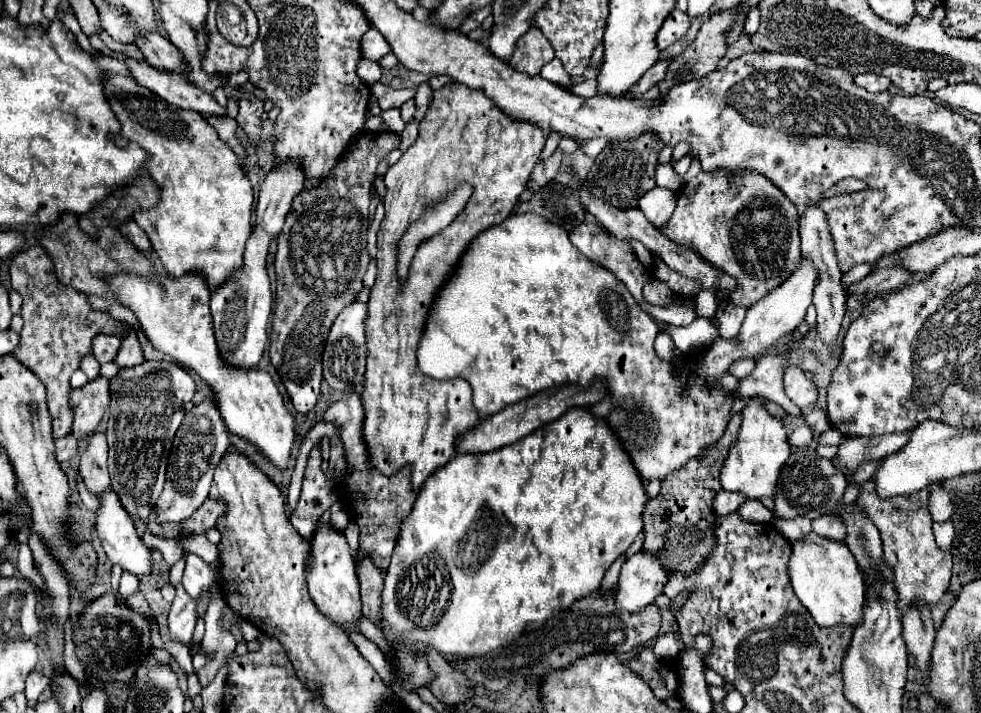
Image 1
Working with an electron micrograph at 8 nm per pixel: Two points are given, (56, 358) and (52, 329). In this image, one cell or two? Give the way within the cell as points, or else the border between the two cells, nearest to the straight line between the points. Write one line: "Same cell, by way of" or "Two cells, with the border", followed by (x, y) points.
Same cell, by way of (60, 360), (56, 342)

